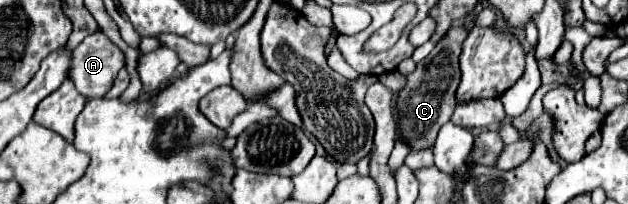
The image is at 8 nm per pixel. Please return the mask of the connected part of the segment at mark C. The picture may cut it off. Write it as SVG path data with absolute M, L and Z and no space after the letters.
M451 27L449 35L443 41L439 41L437 47L421 63L417 63L417 69L405 75L405 87L397 95L397 113L399 113L397 135L411 147L411 151L433 147L441 125L447 123L453 115L453 109L457 105L455 91L461 79L459 55L465 37L467 37L465 27Z

